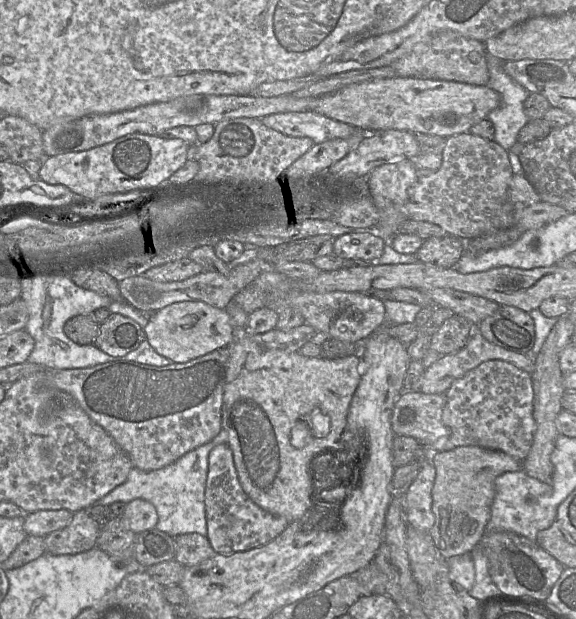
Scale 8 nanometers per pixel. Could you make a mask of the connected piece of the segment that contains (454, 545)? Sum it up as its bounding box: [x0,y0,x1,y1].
[429,446,523,558]

